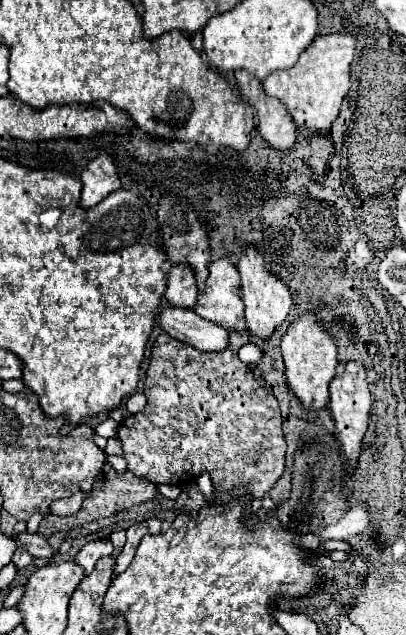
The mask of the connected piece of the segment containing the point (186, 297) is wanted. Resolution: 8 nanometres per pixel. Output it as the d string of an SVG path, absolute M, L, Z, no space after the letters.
M172 265L166 279L166 293L164 293L168 303L174 307L192 309L196 305L196 295L198 289L192 269L188 269L188 265Z

